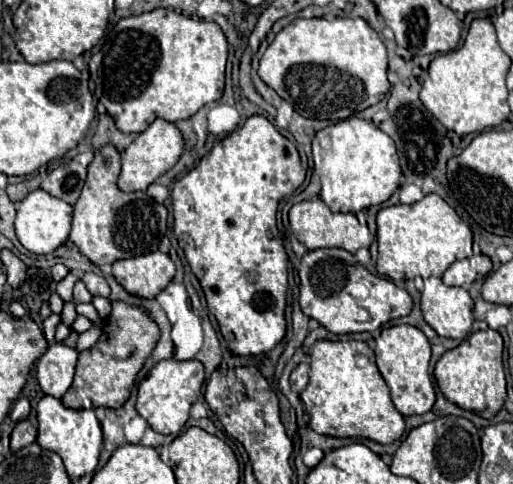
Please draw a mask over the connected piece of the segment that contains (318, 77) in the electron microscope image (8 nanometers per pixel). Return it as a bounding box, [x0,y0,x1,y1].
[258,17,390,123]

